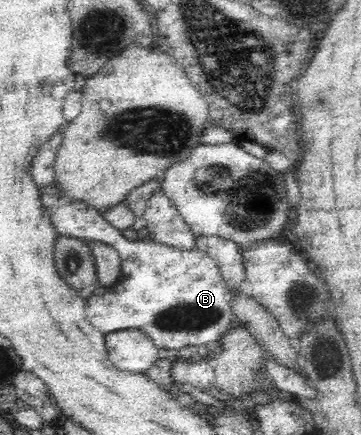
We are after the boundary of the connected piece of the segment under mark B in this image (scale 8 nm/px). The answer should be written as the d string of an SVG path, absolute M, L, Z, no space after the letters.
M65 200L51 211L58 236L88 239L116 247L121 256L124 278L110 286L96 287L85 298L85 315L103 333L137 328L148 334L158 348L181 349L197 346L202 350L210 341L228 334L235 314L232 293L214 257L194 247L180 250L150 239L128 240L122 231L104 219L92 206Z

